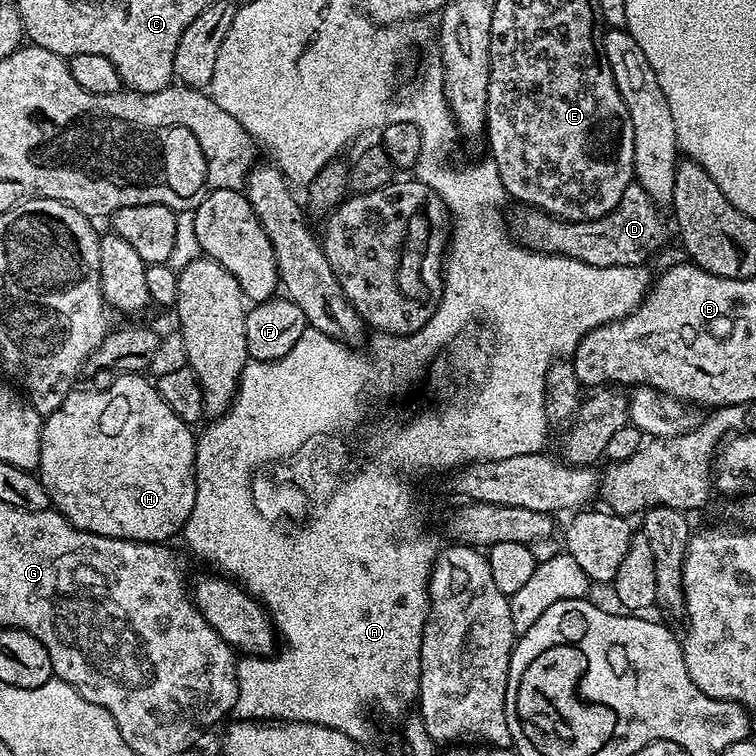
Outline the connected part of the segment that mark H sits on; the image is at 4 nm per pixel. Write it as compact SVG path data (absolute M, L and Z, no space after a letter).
M126 372L115 377L109 388L100 388L97 392L79 392L73 390L68 397L49 416L43 417L41 426L41 458L38 467L40 481L48 491L50 504L61 516L65 516L73 526L87 532L93 532L106 538L133 540L143 544L162 544L171 541L171 536L179 537L184 530L184 523L190 518L190 510L194 510L194 494L196 493L196 442L193 429L158 394L155 383L147 375Z

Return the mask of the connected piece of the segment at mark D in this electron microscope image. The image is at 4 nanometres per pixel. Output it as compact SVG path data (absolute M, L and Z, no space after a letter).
M635 182L626 186L618 206L614 206L614 210L610 210L610 214L586 222L558 220L555 216L549 216L547 212L541 212L539 208L520 206L517 209L517 212L510 216L510 228L515 239L524 247L569 256L578 262L586 262L590 266L605 268L606 266L647 265L649 263L647 260L663 246L664 239L668 236L668 228L664 225L663 218L660 217L661 209L652 201L650 194L646 194L646 190L642 190L642 186Z

